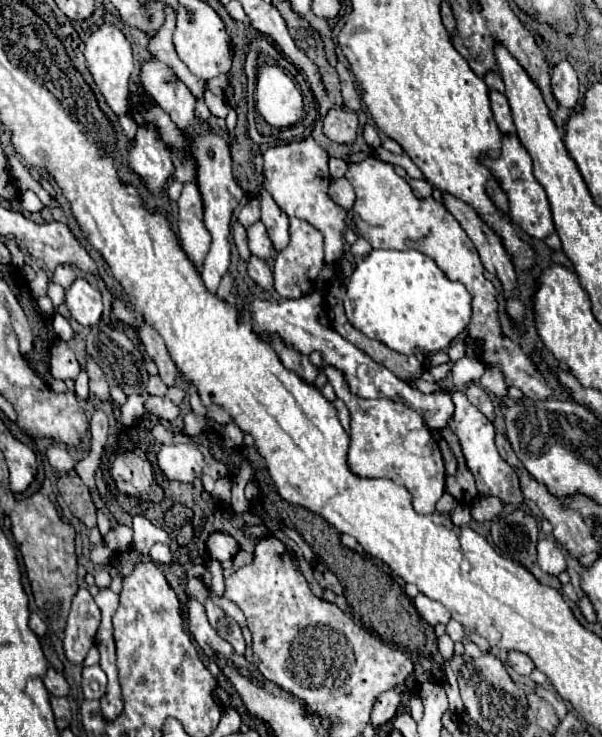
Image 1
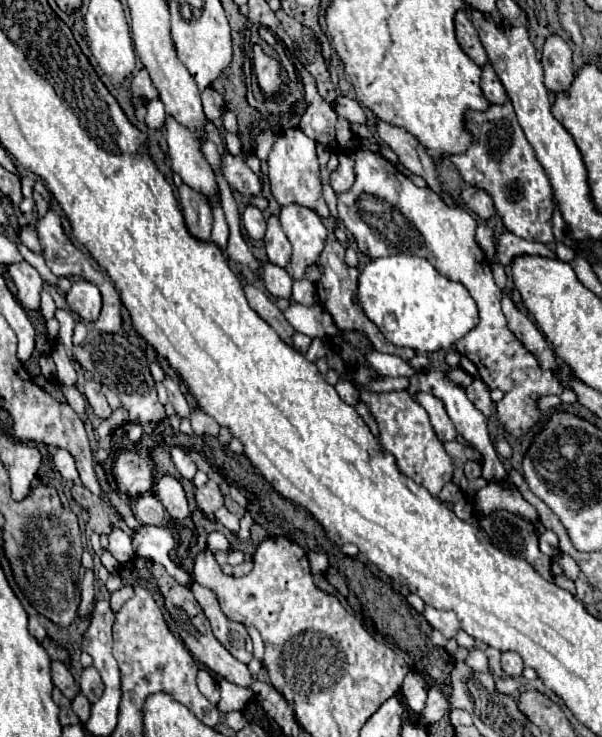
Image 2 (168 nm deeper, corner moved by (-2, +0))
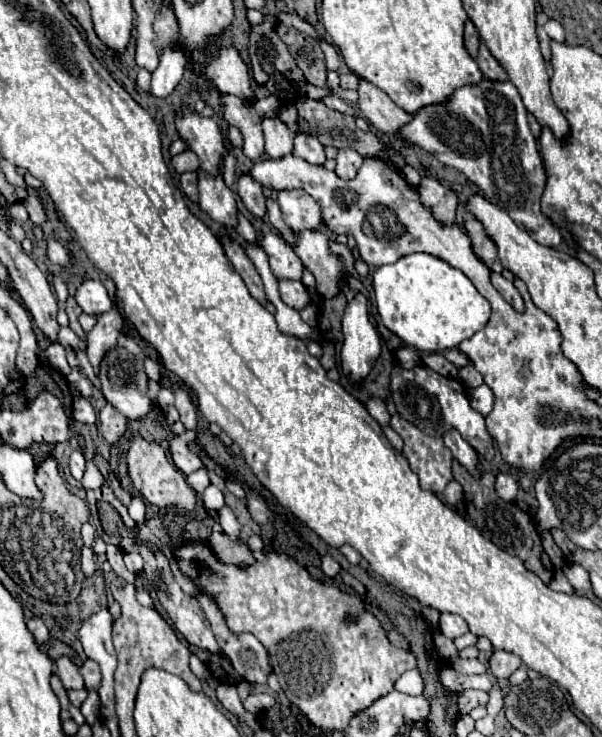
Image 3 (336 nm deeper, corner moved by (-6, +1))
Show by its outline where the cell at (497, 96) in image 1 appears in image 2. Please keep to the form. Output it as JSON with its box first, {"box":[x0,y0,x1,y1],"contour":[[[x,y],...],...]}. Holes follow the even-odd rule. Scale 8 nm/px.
{"box":[480,64,508,106],"contour":[[[488,64],[482,68],[482,82],[480,82],[480,86],[482,86],[482,92],[484,92],[484,96],[488,98],[490,104],[502,106],[508,100],[506,90],[504,90],[500,78],[492,70],[492,66],[488,66]]]}

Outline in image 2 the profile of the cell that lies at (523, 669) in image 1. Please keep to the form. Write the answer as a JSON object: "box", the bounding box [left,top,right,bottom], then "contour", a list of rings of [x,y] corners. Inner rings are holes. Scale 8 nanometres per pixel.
{"box":[502,652,524,678],"contour":[[[502,652],[502,670],[512,678],[520,678],[524,670],[524,662],[516,652]]]}

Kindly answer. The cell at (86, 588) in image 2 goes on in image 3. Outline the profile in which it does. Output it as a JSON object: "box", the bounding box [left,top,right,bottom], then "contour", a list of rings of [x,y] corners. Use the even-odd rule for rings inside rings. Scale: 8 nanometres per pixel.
{"box":[82,547,96,577],"contour":[[[82,547],[82,571],[90,577],[92,573],[94,573],[94,567],[96,567],[96,563],[94,563],[94,551],[90,549],[90,547]]]}

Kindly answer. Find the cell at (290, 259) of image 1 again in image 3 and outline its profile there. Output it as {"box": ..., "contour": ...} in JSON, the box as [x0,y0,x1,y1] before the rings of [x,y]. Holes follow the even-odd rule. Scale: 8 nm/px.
{"box":[276,189,322,231],"contour":[[[282,189],[276,195],[282,219],[292,231],[318,229],[322,223],[318,203],[304,189]]]}

